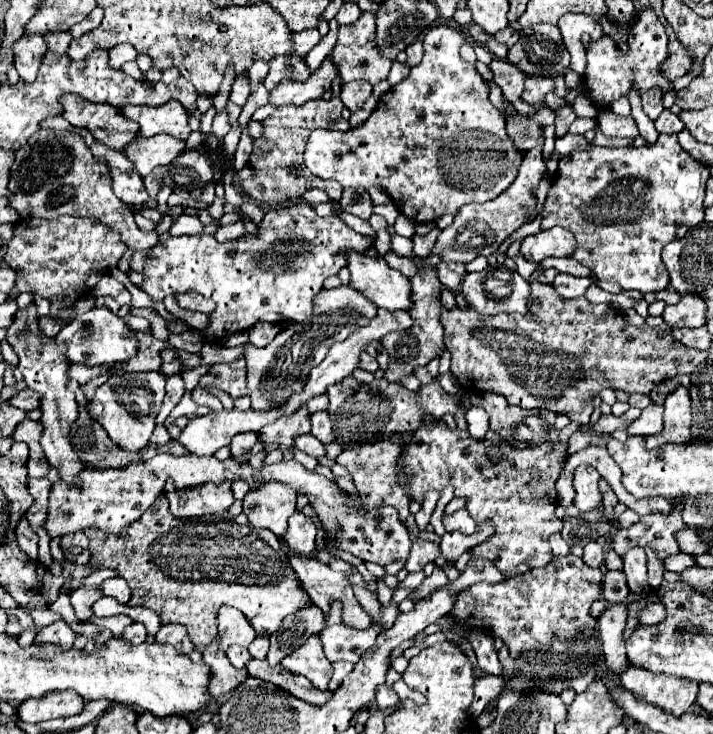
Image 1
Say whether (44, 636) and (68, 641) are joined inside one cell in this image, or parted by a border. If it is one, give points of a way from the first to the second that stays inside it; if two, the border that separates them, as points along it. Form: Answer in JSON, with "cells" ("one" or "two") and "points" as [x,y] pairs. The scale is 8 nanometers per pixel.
{"cells":"one","points":[[58,626]]}

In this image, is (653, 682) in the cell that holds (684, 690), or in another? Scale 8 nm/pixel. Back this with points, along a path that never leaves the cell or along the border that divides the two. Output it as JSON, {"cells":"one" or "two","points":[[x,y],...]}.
{"cells":"one","points":[[670,684]]}

